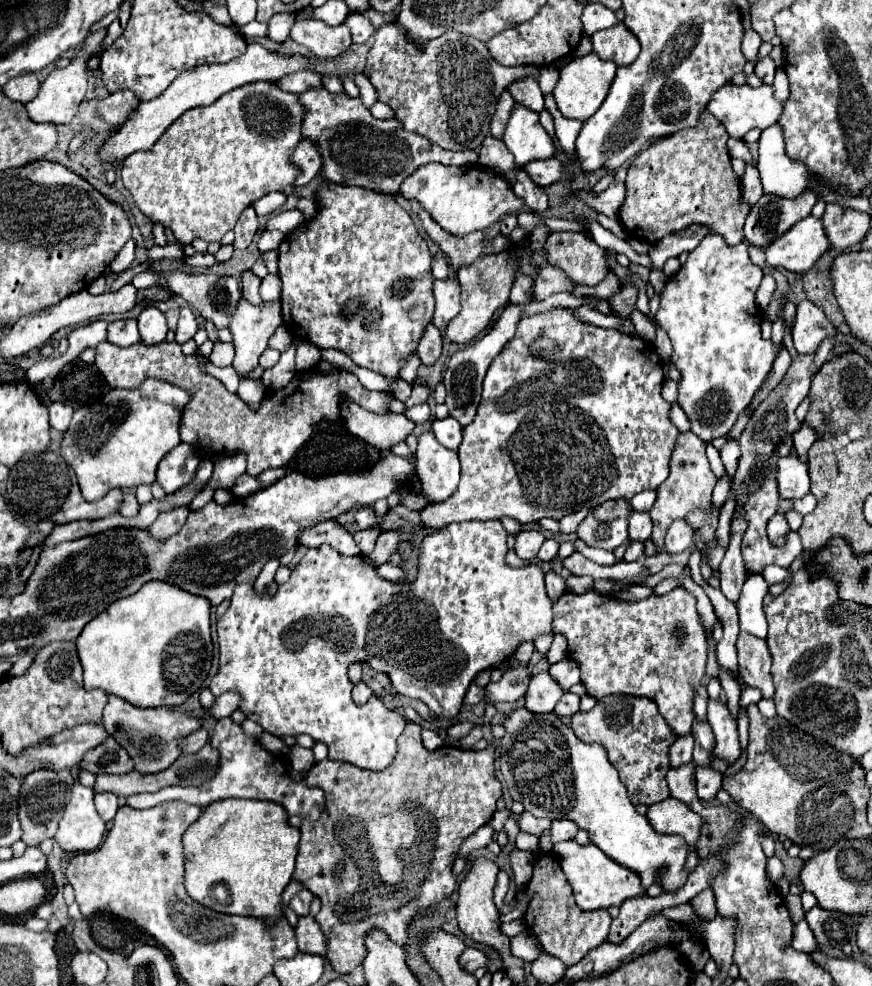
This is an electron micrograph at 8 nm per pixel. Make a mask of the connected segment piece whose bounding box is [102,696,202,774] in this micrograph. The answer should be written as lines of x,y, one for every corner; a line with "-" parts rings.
108,696
108,704
104,708
104,728
106,732
122,746
122,748
136,748
136,754
128,754
134,762
134,770
142,774
162,772
176,762
182,754
178,740
190,736
198,728
202,728
202,718
194,716
192,712
178,712
174,708
156,708
156,710
140,710
122,698

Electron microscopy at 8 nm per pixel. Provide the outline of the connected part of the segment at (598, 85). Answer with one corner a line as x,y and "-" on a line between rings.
586,54
582,58
574,58
568,64
564,64
560,68
560,80
554,88
554,98
562,116
582,122
588,120
602,106
614,76
616,76
616,64
608,64
600,60
596,54

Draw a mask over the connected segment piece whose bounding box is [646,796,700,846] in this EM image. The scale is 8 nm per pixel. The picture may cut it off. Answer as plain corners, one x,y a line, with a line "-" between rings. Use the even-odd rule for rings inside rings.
666,798
648,808
646,818
658,832
678,834
692,846
692,840
700,836
700,816
696,816
686,804
676,798

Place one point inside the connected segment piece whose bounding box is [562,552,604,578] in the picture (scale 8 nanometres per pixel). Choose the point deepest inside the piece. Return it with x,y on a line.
577,564

